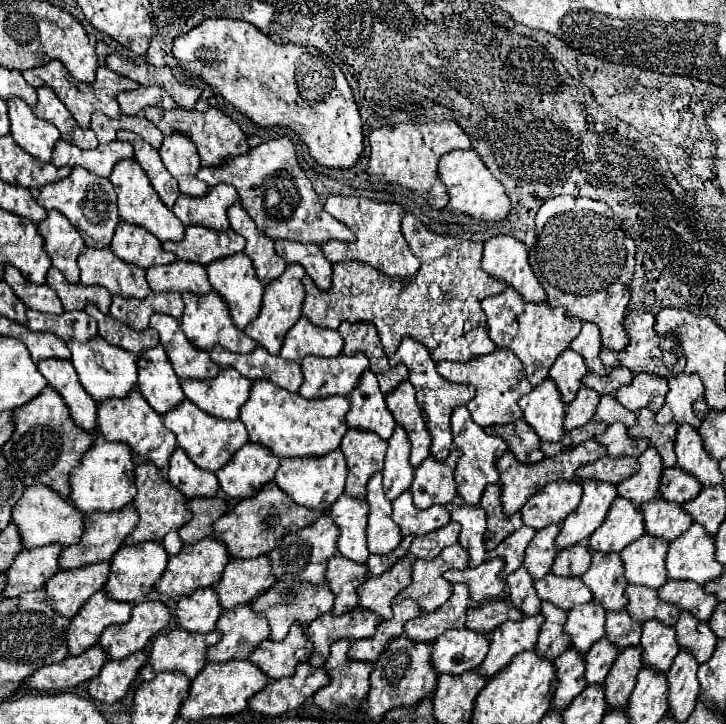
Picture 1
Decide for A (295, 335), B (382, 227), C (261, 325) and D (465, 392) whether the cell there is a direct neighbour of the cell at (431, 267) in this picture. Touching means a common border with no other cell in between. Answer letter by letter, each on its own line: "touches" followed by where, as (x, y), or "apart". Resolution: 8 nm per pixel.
A: touches (318, 325)
B: touches (382, 271)
C: touches (305, 294)
D: touches (418, 341)

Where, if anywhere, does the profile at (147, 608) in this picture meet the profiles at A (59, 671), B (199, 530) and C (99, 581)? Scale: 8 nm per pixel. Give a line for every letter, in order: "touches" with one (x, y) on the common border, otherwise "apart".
A: touches (103, 649)
B: apart
C: apart

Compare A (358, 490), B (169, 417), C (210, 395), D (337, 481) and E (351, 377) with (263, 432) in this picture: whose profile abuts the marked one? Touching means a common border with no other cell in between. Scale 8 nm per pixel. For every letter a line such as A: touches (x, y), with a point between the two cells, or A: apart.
A: touches (342, 437)
B: touches (245, 428)
C: touches (246, 400)
D: touches (310, 456)
E: touches (321, 397)

